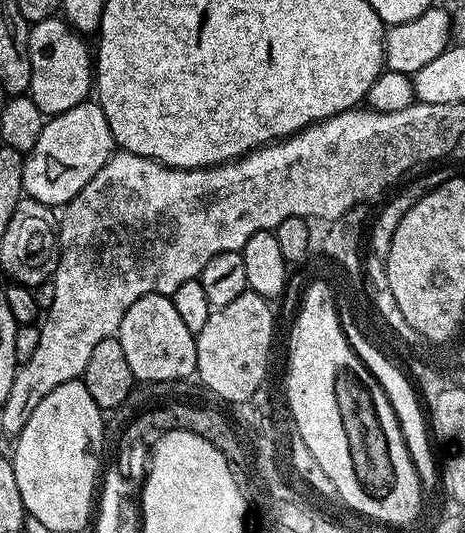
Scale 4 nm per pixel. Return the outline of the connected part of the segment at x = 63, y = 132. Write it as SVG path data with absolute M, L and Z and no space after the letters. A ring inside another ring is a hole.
M87 100L43 121L40 140L25 155L23 164L23 195L51 208L65 207L104 168L116 143L108 128L108 120L97 101Z

